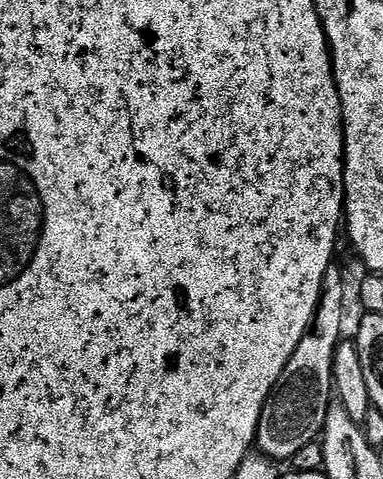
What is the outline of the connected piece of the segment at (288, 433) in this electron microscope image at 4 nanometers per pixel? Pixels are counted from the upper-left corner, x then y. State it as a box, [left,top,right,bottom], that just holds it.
[256,266,343,461]

